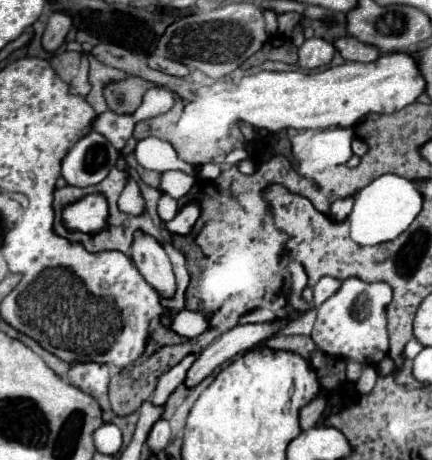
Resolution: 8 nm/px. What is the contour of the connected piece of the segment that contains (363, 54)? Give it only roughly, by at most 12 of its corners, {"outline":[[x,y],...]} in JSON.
{"outline":[[354,37],[334,45],[346,61],[370,63],[380,57],[374,45]]}

